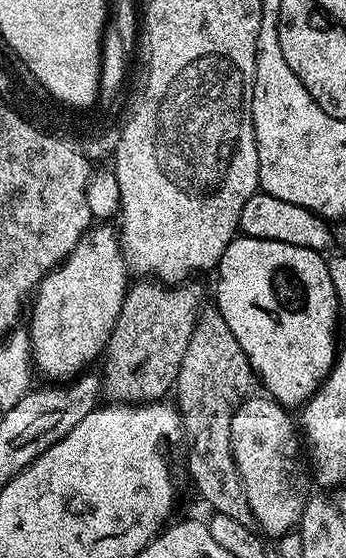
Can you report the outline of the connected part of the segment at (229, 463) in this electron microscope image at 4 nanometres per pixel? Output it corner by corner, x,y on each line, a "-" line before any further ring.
203,308
199,312
198,322
194,324
192,339
188,339
188,349
180,363
178,379
173,387
173,392
178,393
176,408
182,417
184,437
190,440
190,454
186,457
186,465
190,468
191,483
198,488
199,495
211,505
214,513
232,515
232,519
240,519
240,523
249,526
255,524
255,519
250,514
236,459
232,455
232,415
240,408
242,402
251,396
250,384
253,381
255,384
256,374
250,368
250,360
244,355
244,347
236,343
236,335
232,335
228,323
224,323
217,308

